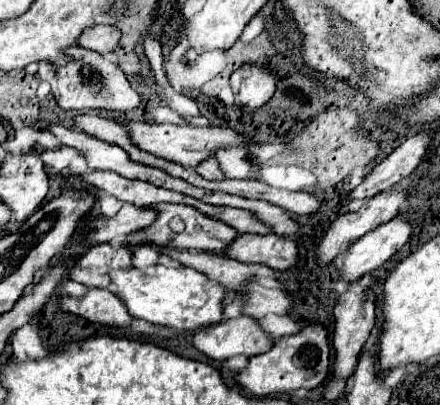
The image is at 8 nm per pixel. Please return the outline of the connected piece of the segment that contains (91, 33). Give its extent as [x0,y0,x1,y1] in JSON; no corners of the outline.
[77,25,119,53]

